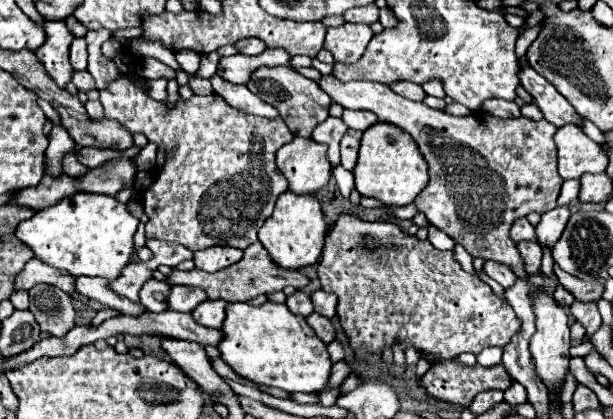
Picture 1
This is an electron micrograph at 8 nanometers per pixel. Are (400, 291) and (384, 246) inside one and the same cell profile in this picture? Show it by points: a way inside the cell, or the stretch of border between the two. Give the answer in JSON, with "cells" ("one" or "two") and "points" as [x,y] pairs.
{"cells":"one","points":[[387,269]]}

